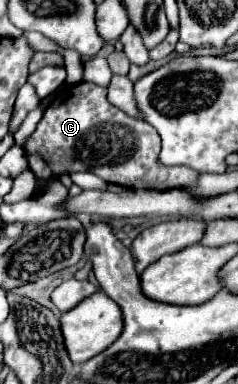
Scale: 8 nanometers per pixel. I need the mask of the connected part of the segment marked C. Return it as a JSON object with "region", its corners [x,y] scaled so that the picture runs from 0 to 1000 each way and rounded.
{"region":[[[370,211],[261,227],[193,279],[151,341],[101,372],[126,445],[151,461],[151,513],[185,508],[227,466],[311,445],[378,445],[454,477],[538,492],[697,497],[815,477],[832,451],[798,435],[748,430],[689,445],[664,424],[672,383],[672,352],[630,320],[538,305],[445,258],[437,227]]]}

